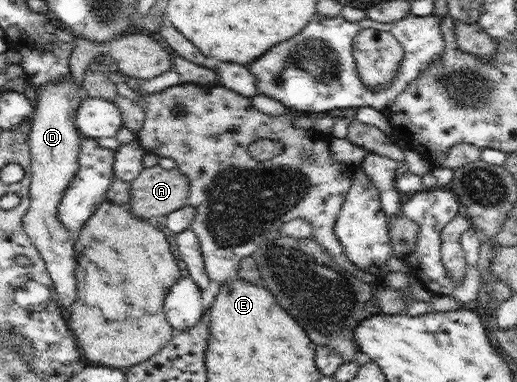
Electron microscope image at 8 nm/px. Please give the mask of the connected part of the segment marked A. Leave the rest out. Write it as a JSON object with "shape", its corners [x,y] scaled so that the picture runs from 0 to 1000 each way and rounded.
{"shape":[[[308,432],[277,440],[251,476],[257,565],[282,579],[319,565],[362,537],[369,476],[342,437],[321,445]]]}

